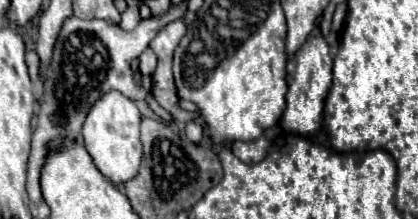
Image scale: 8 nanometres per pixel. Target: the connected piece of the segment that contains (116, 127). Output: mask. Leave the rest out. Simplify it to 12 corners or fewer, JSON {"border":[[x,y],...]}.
{"border":[[118,90],[82,126],[84,146],[114,184],[142,160],[140,112]]}

